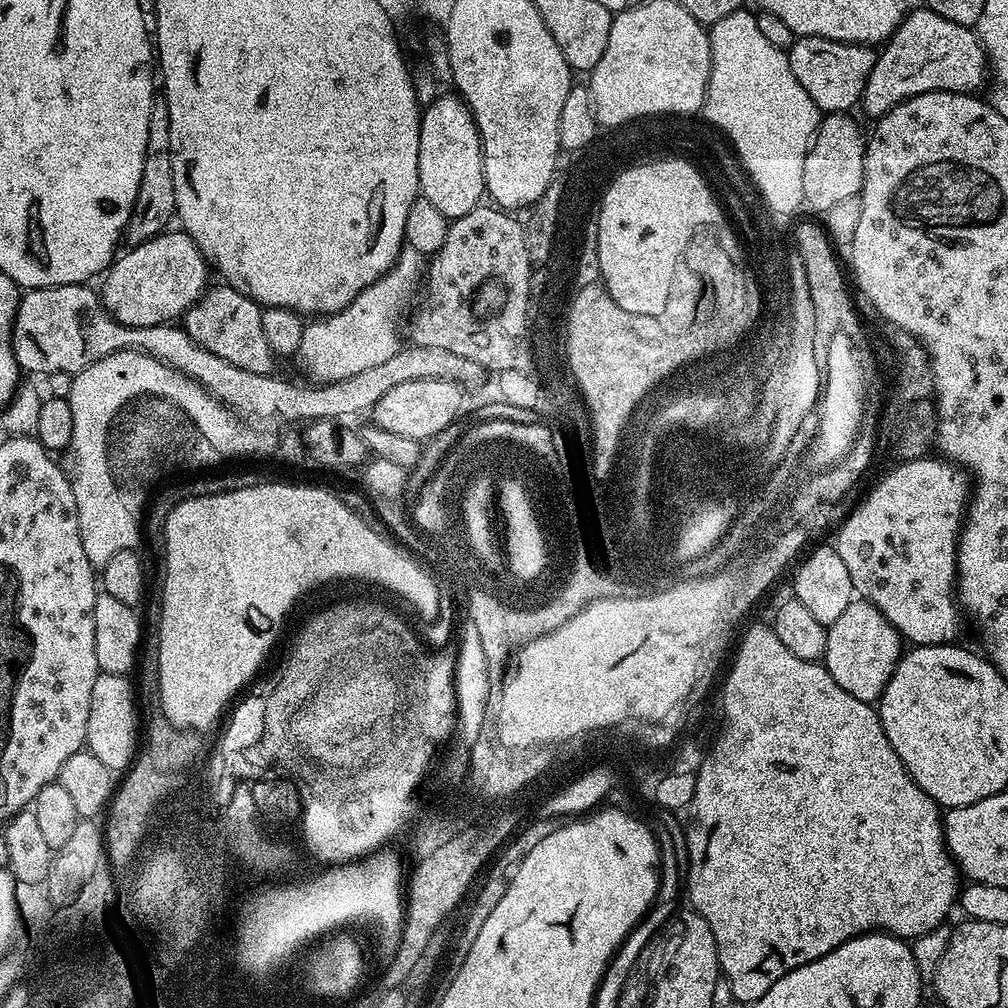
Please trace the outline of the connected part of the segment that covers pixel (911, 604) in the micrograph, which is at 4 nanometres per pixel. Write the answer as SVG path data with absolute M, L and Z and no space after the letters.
M908 458L904 460L905 464L900 464L897 466L896 469L893 470L893 472L886 473L885 476L882 477L881 480L878 481L877 484L869 490L868 497L866 497L865 500L862 501L861 504L858 505L857 508L854 509L853 512L845 518L844 525L841 526L840 533L837 534L836 541L834 541L834 547L836 552L842 558L842 562L846 562L846 570L850 570L850 578L852 579L853 589L855 589L855 591L859 593L859 595L863 597L863 599L869 600L870 603L873 604L873 606L876 607L878 610L882 610L882 614L884 615L884 617L886 617L888 621L897 628L897 630L901 634L901 637L903 637L903 639L912 646L919 646L922 644L947 644L949 642L955 641L957 639L955 636L958 635L960 632L960 616L962 620L962 612L961 609L958 607L958 601L956 599L956 546L960 543L960 529L964 523L966 509L968 507L968 501L970 499L970 476L969 473L965 471L965 469L960 467L960 465L954 464L950 460L945 460L943 458L935 458L936 460L928 459L929 458Z

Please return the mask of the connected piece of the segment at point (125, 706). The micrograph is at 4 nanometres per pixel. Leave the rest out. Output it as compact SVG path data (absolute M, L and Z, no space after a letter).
M101 672L100 677L94 682L94 691L90 693L90 722L86 722L86 748L114 774L123 773L133 763L138 752L138 696L135 691L132 693L132 684L128 679L127 675Z

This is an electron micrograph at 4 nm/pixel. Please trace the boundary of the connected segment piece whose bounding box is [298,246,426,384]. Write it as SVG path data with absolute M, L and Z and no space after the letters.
M405 246L400 250L396 265L385 276L378 277L370 286L366 286L345 308L313 319L313 324L312 321L305 323L298 356L304 359L304 368L309 376L307 379L316 384L338 382L362 370L382 366L382 362L394 358L394 354L398 354L402 347L402 341L396 337L396 319L400 316L400 307L411 294L412 287L421 283L425 272L425 253Z

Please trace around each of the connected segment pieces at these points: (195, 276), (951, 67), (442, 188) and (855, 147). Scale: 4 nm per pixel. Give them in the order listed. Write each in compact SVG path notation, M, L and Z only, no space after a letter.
M165 230L141 244L133 244L127 249L129 252L121 251L103 273L104 285L98 288L100 302L118 322L149 328L175 321L183 317L209 287L208 261L187 232L172 231Z
M920 6L905 15L903 22L879 49L874 70L870 70L870 78L866 78L862 109L871 118L879 118L903 100L927 92L972 94L977 91L975 88L983 84L985 87L989 76L988 55L975 31Z
M440 94L432 105L423 109L420 118L420 141L418 142L418 178L420 196L433 204L449 221L459 220L474 210L485 199L484 155L480 149L480 131L463 99L456 94Z
M829 112L821 119L820 126L812 137L804 165L802 166L802 194L804 204L817 214L830 210L837 202L859 196L864 188L864 149L866 132L848 112Z

